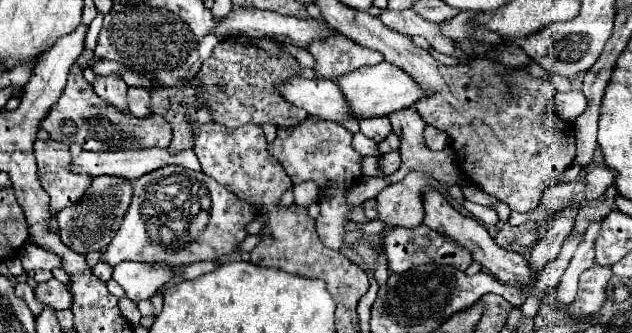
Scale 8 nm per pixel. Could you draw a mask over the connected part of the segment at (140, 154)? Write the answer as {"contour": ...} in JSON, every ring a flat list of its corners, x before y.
{"contour":[[132,149,132,151,104,151,104,153,88,153,82,151,80,155,72,157,70,161,70,171,74,173,86,173,86,175,116,175,116,177,124,177,124,179,138,179,144,173,150,173,158,167,164,165,182,165,186,169,192,171,202,171,198,157,194,155,194,151,182,151,178,155,172,155,168,149]]}

